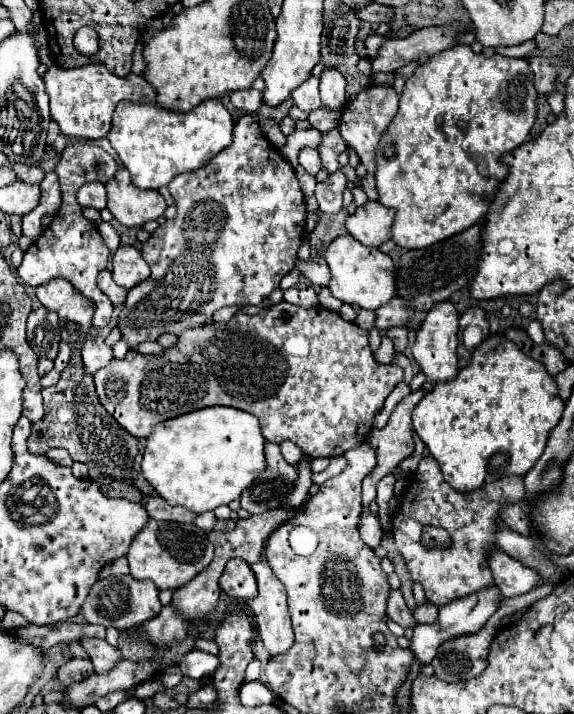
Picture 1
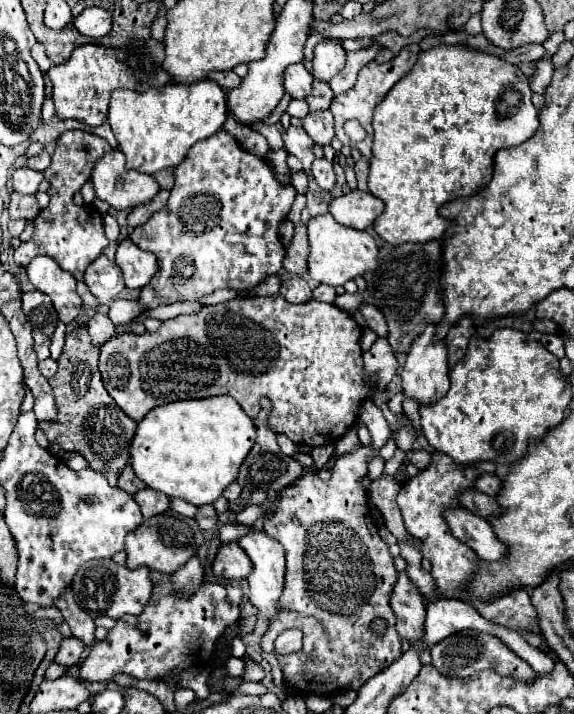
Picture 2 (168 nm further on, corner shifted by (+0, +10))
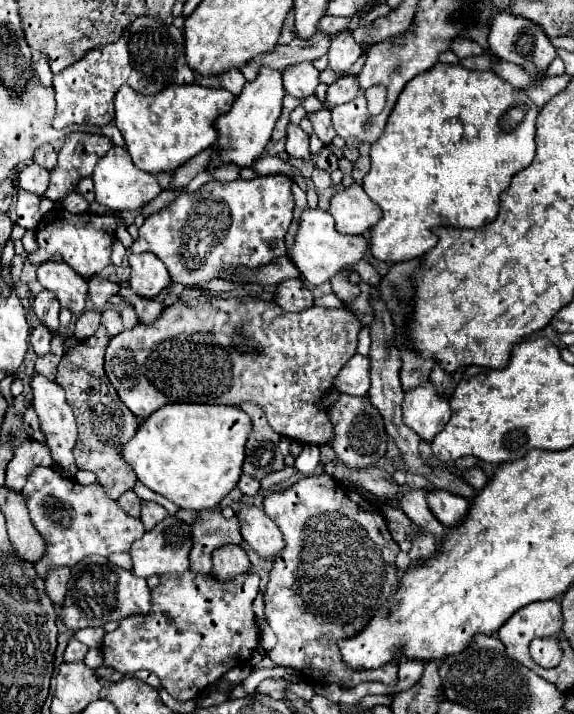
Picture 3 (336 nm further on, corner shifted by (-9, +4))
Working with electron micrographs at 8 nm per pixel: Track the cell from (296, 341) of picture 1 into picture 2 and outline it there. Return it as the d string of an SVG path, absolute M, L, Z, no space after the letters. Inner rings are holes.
M272 294L206 306L198 314L182 314L172 320L164 320L158 332L146 332L142 336L134 332L116 334L100 348L98 368L108 394L120 410L136 422L140 422L156 406L218 394L236 398L246 414L256 418L260 412L260 398L268 396L272 400L272 414L268 416L270 430L276 434L288 434L288 438L296 444L324 446L338 442L338 438L342 438L342 434L356 424L362 402L376 388L376 378L364 378L360 336L362 328L336 304L320 300L290 304L280 294Z

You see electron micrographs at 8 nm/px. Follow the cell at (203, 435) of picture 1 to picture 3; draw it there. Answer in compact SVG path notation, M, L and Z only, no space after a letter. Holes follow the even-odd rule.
M169 404L139 422L135 436L123 444L121 456L135 470L137 480L149 490L165 496L185 510L203 510L217 506L239 482L245 458L245 442L251 434L249 416L237 406L213 404Z

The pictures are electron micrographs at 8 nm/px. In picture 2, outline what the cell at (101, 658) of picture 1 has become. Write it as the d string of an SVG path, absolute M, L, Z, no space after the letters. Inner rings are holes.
M66 590L58 602L56 602L56 608L60 608L64 620L68 622L72 634L76 638L80 638L88 648L94 648L94 644L98 642L96 636L94 636L94 630L96 630L96 624L94 620L74 602L74 596L72 596L72 590Z

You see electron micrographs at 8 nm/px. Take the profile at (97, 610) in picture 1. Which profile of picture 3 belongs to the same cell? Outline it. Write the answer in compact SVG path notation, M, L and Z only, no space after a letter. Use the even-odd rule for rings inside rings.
M89 556L71 568L71 588L67 590L65 608L61 608L59 616L71 632L77 632L87 626L103 626L111 620L147 612L151 608L149 600L151 590L143 578L137 578L131 570L111 564L107 558Z

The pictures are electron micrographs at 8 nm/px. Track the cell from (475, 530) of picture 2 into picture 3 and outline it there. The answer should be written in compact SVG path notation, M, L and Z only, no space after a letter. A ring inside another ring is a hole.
M429 490L427 496L429 508L433 512L433 516L445 526L445 528L453 528L457 526L463 516L467 514L467 500L463 500L461 496L455 496L453 492L443 492L443 490Z

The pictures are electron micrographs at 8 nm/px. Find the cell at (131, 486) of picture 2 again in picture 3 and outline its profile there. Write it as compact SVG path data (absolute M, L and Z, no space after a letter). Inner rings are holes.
M133 490L125 492L117 502L121 504L121 508L123 508L127 514L131 514L131 516L139 518L139 506L141 506L141 500L137 498L137 494L135 494Z

